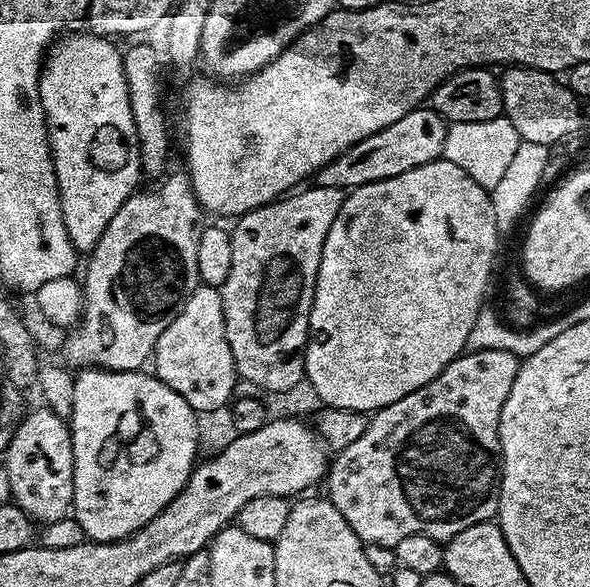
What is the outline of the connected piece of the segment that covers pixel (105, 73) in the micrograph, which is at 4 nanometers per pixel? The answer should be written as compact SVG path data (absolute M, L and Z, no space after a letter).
M89 31L66 36L59 36L46 50L42 58L42 71L38 74L38 90L46 116L46 134L50 136L50 158L54 161L64 227L75 250L86 255L96 247L108 223L112 223L112 215L116 215L116 211L120 211L122 204L139 188L142 164L138 158L136 123L128 103L123 50L117 49L114 46L117 44L111 38L97 37Z

